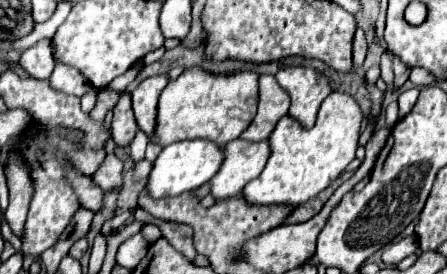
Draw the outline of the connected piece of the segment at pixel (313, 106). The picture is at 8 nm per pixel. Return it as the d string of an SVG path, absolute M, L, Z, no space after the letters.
M284 68L284 70L280 70L276 74L276 80L290 94L292 104L290 104L288 116L292 116L294 120L298 120L302 124L302 128L312 128L314 122L316 122L316 112L318 112L320 104L332 92L328 80L320 72L316 72L312 68Z

